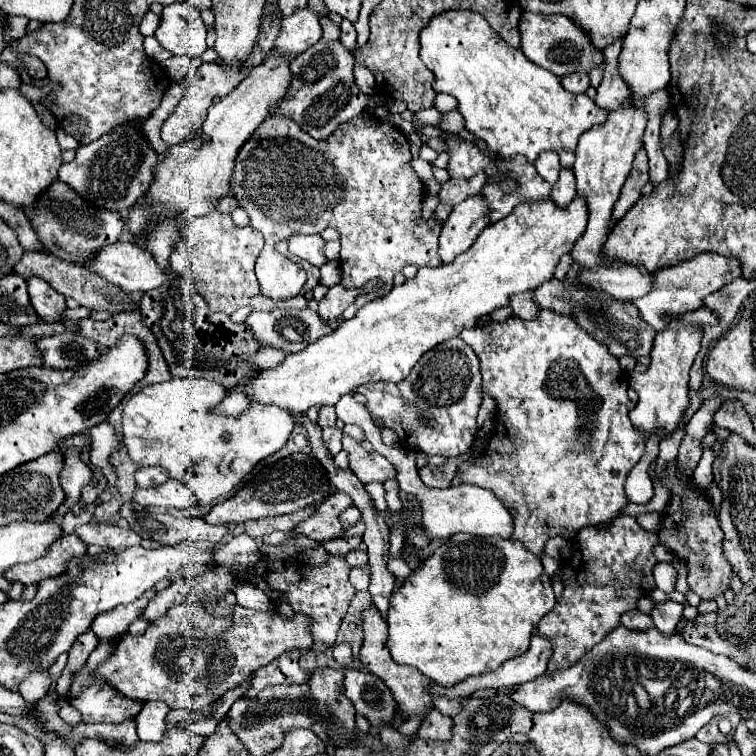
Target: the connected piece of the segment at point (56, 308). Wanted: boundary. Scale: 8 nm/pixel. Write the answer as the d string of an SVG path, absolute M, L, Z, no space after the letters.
M37 276L27 278L27 290L31 304L43 322L57 322L65 310L65 296L59 296L45 280Z

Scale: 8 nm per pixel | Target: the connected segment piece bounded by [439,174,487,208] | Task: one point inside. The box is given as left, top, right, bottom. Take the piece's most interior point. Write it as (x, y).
(453, 192)

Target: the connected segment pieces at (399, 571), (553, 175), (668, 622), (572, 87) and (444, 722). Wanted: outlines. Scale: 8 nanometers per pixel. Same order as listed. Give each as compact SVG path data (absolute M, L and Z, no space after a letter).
M399 558L399 560L389 560L389 562L387 562L387 568L395 574L395 578L401 578L401 580L405 580L405 578L411 574L409 562L403 560L403 558Z
M543 152L543 156L537 158L535 168L541 178L545 178L549 184L555 184L559 178L559 170L561 170L559 156L555 152Z
M669 600L663 604L655 604L655 608L651 610L651 618L653 618L653 624L659 632L673 634L675 626L681 618L681 612L683 612L683 604Z
M575 72L575 74L571 74L571 76L563 76L563 78L561 78L561 84L563 84L563 88L565 88L567 92L571 92L571 94L585 94L587 88L591 86L591 84L589 84L589 76L587 76L585 72Z
M433 710L421 724L419 738L423 740L435 740L435 742L449 742L453 736L453 720L449 716L443 716L439 710Z

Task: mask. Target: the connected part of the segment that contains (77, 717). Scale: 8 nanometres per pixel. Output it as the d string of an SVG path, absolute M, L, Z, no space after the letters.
M61 700L61 712L59 712L59 716L61 716L65 722L69 722L69 724L81 722L81 714L79 714L67 700Z

